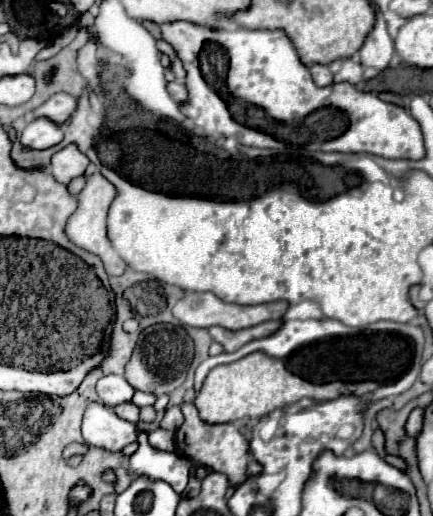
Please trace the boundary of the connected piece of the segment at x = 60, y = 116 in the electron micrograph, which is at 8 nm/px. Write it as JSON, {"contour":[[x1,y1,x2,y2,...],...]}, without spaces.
{"contour":[[57,93,49,97,41,107,33,111,33,117,49,117,55,123,65,123,77,109,77,97,67,93]]}

